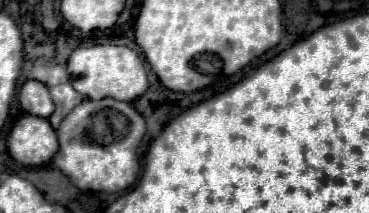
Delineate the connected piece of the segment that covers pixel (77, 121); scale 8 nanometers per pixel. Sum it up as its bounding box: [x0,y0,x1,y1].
[52,99,146,193]

